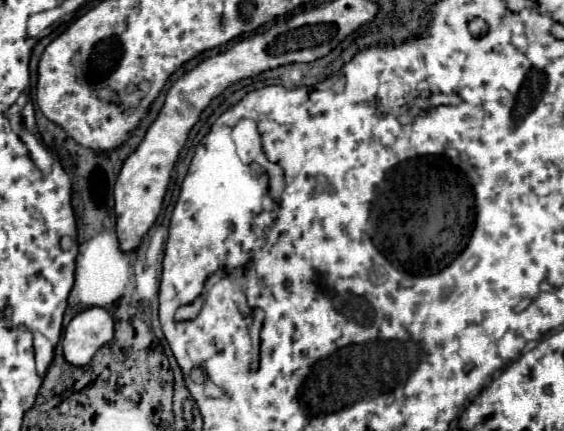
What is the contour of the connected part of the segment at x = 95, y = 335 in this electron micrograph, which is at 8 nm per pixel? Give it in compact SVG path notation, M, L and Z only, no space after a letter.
M91 307L71 319L63 335L65 359L75 365L87 365L99 347L113 339L113 317L103 307Z

